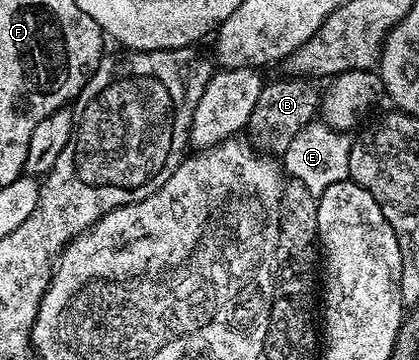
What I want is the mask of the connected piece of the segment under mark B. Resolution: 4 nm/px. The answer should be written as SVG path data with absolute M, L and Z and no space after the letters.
M284 75L281 78L281 81L272 81L269 85L267 82L261 88L258 103L254 103L254 111L246 126L251 144L265 155L283 155L294 137L308 125L313 124L320 107L322 93L320 89L316 90L312 86L315 84L311 80L291 75Z

